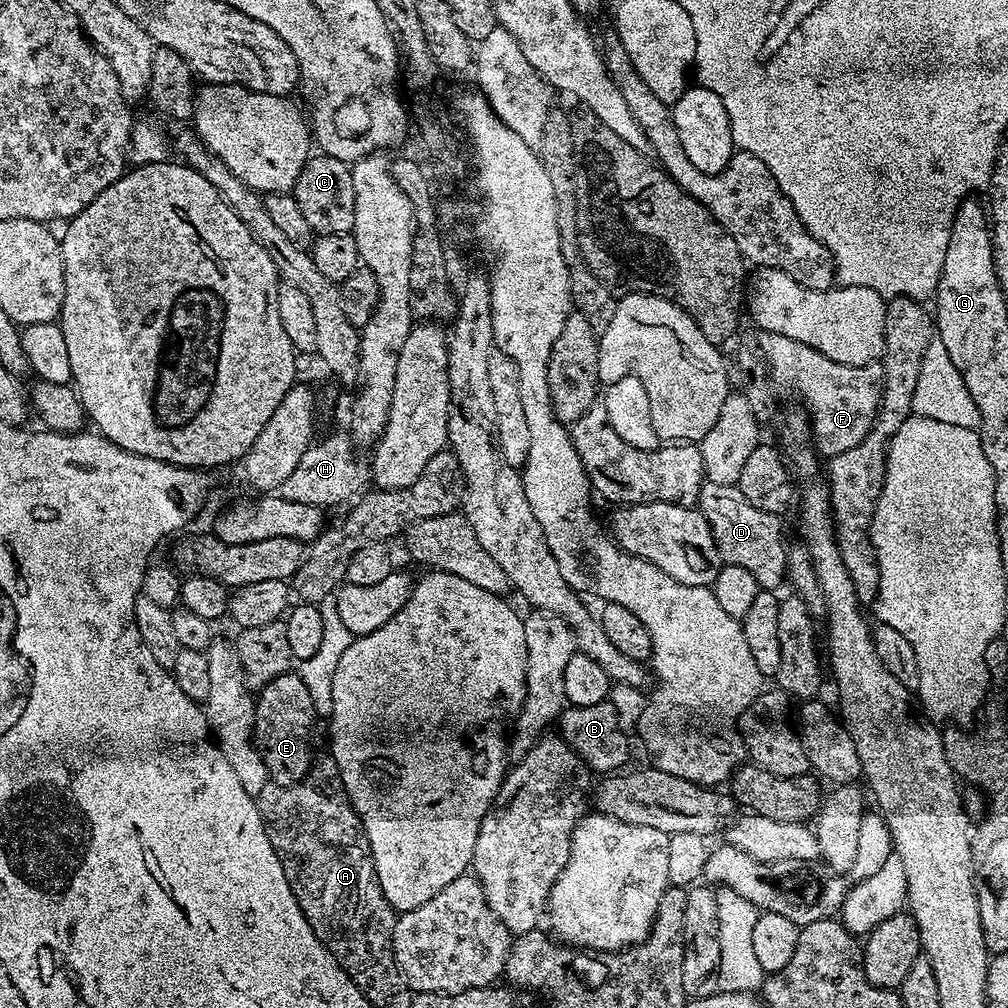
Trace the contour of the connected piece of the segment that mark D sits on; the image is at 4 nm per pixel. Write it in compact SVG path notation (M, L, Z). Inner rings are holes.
M705 482L700 487L698 507L714 534L724 564L750 570L764 590L776 590L780 583L785 583L789 545L784 544L785 521L781 517L766 514L766 510L758 510L758 506L753 506L735 484L718 486L718 482Z

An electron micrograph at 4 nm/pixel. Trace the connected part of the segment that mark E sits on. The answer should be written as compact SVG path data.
M289 670L259 689L255 701L256 748L260 751L262 762L266 762L269 781L273 784L298 782L312 767L312 723L318 720L306 685L295 671Z

